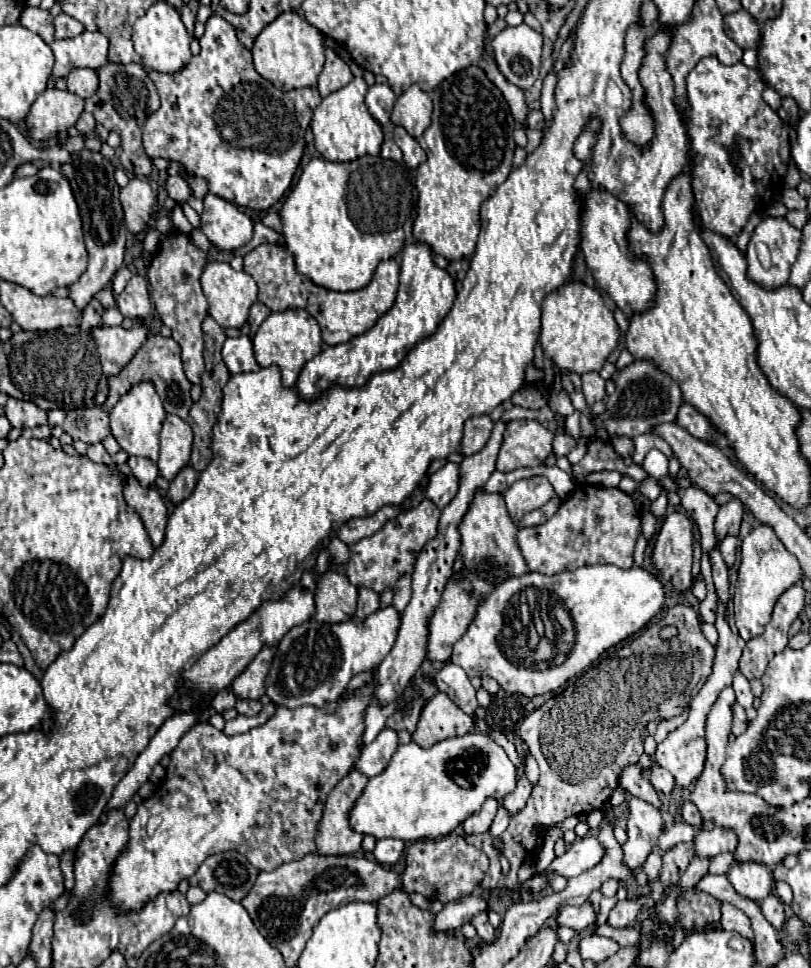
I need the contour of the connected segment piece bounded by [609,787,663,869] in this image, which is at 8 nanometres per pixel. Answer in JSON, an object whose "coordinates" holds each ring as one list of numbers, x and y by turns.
{"coordinates":[[617,787,609,799,611,805,627,805,627,841,623,849,623,863,629,869,643,865,647,855,655,849,657,837,663,831,663,819,657,807]]}

